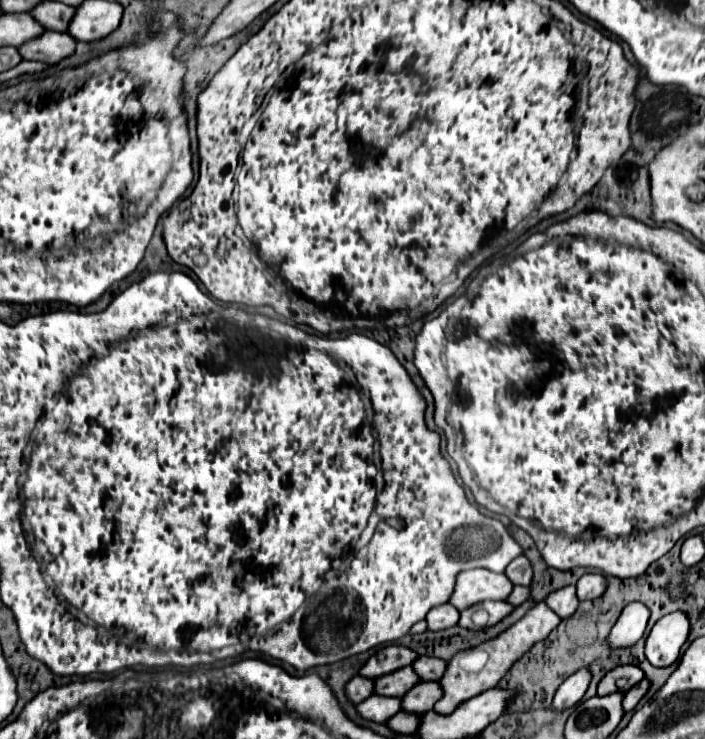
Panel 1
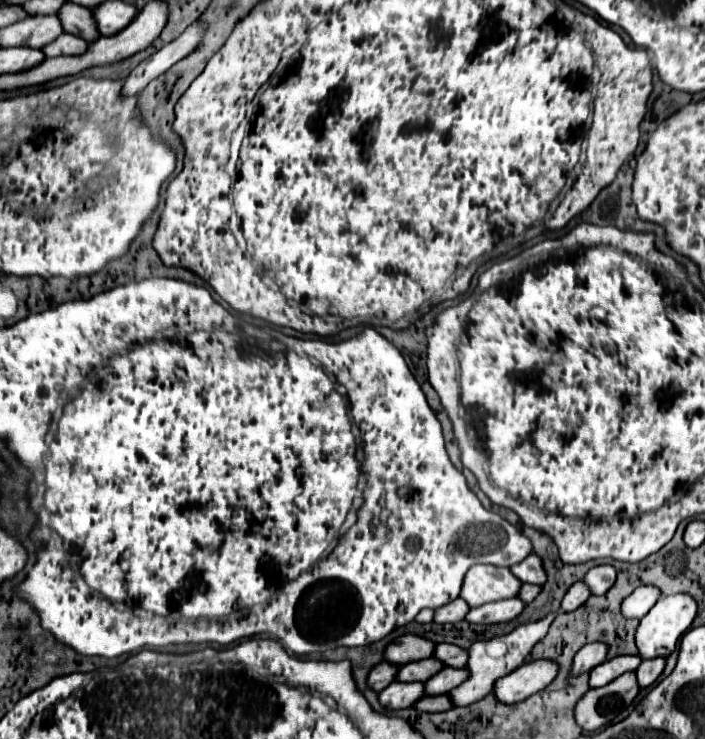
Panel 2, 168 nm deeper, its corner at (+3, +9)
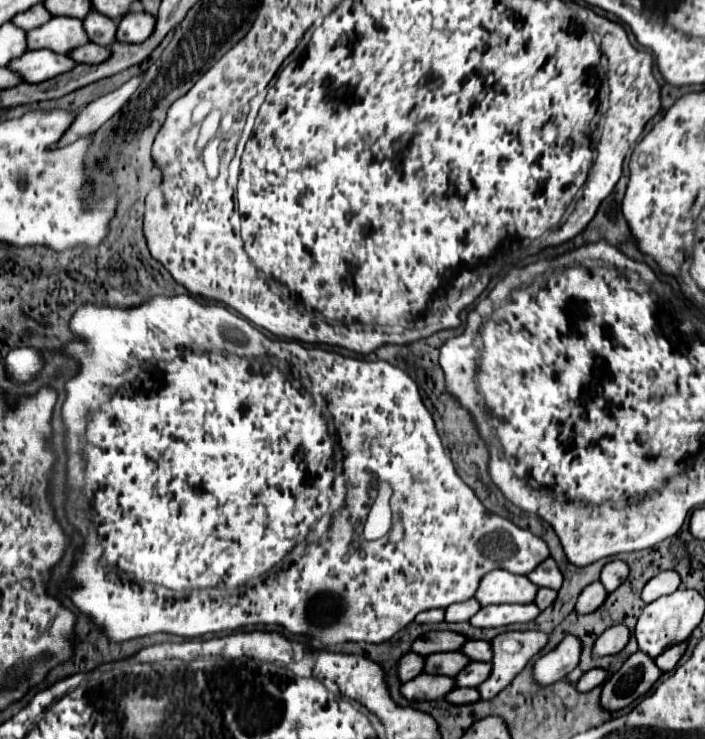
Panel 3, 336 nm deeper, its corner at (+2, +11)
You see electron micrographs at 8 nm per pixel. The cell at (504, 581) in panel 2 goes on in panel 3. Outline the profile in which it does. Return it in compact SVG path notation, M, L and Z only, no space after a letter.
M495 569L481 579L475 599L481 605L493 603L533 603L539 587L527 577Z

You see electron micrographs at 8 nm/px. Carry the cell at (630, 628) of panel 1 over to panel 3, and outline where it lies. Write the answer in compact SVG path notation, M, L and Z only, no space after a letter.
M665 571L665 573L659 573L655 575L645 587L643 587L643 601L645 603L651 603L655 599L659 599L661 595L671 595L673 591L677 591L681 585L681 577L677 571Z

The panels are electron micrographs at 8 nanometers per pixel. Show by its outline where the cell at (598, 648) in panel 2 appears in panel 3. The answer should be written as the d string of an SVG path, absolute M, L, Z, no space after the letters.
M615 625L611 629L607 629L595 643L593 647L593 653L595 655L615 655L619 653L627 643L629 643L629 637L631 637L631 631L627 625Z

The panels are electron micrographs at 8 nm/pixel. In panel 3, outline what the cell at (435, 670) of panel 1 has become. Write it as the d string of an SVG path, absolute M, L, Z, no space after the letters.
M467 641L461 651L473 661L491 661L489 641Z

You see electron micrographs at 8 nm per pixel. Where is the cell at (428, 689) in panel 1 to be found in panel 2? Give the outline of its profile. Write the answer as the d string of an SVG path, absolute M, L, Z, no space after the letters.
M444 667L442 671L438 671L436 675L432 675L432 679L426 681L426 695L444 695L450 689L454 689L456 685L460 685L464 679L468 677L466 669L452 669L452 667Z

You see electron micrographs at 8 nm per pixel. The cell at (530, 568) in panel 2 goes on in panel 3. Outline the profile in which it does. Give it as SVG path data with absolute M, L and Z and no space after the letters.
M549 557L549 559L545 559L535 571L531 571L529 575L529 581L533 581L535 585L539 585L539 587L549 587L549 589L561 589L561 581L563 581L563 577L561 577L561 571L559 571L559 567L557 567L557 563Z

